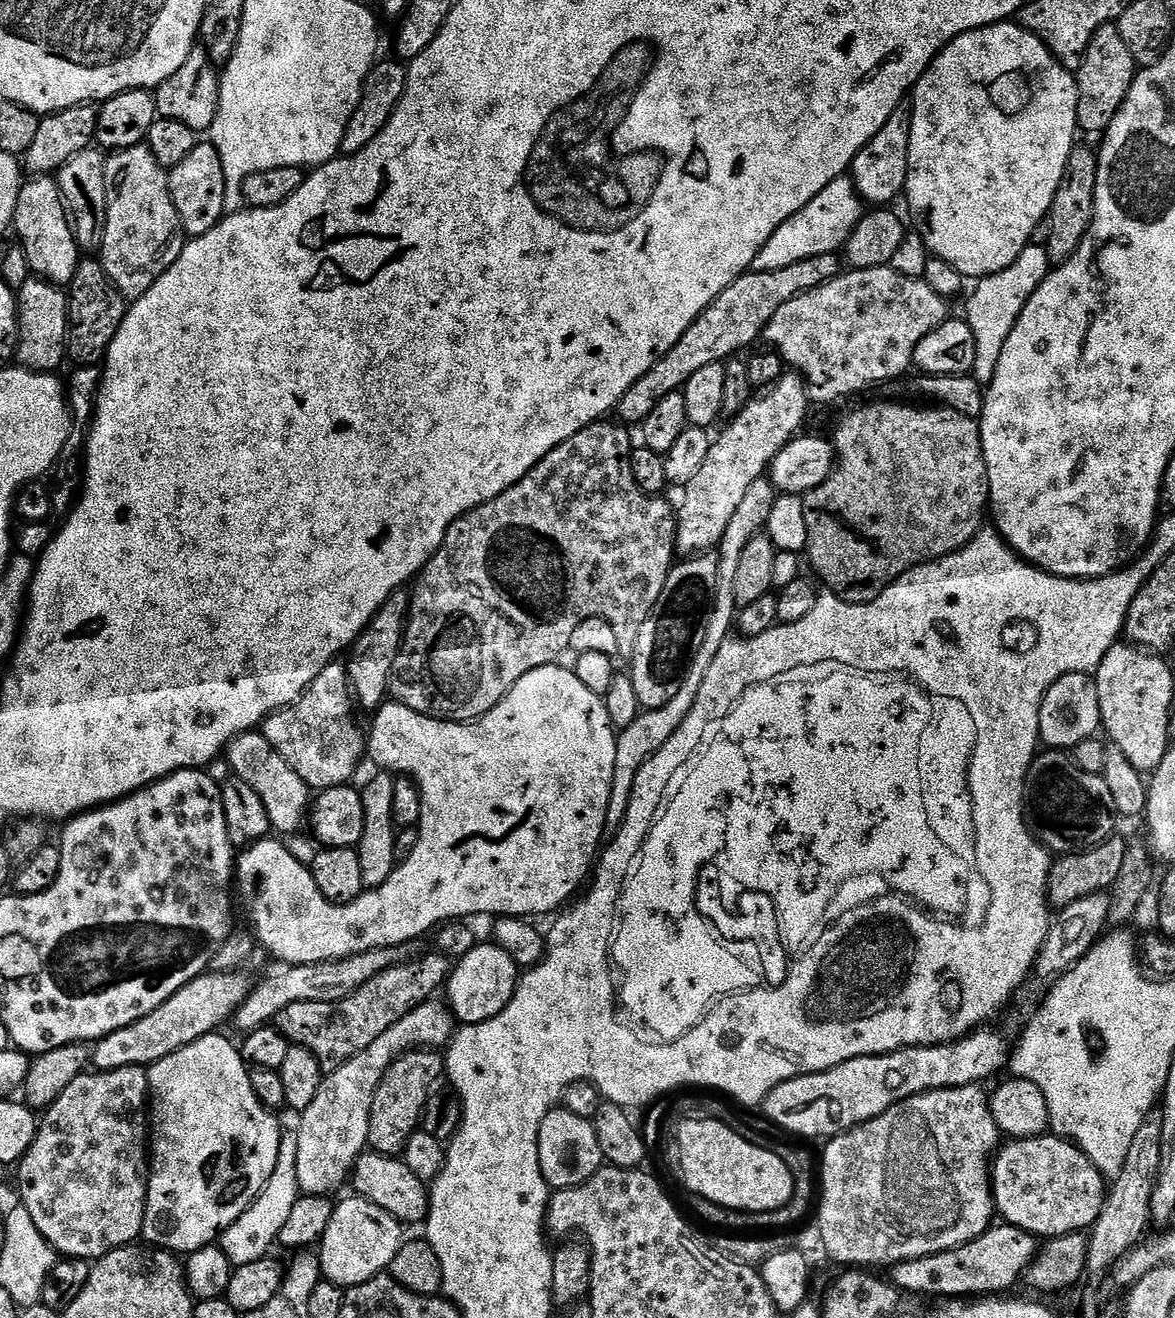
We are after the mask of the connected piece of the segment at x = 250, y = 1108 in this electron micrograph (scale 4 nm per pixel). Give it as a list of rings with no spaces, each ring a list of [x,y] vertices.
[[[224,1034],[203,1036],[190,1046],[162,1058],[157,1064],[153,1064],[147,1069],[150,1093],[150,1175],[142,1236],[149,1245],[173,1254],[196,1252],[208,1244],[216,1244],[222,1233],[256,1201],[256,1196],[274,1174],[278,1162],[278,1146],[282,1127],[280,1128],[279,1122],[276,1121],[277,1117],[264,1108],[262,1102],[258,1102],[258,1098],[254,1098],[254,1090],[250,1090],[250,1078],[248,1077],[250,1068],[244,1057],[240,1055],[239,1047],[235,1043],[232,1045],[226,1037],[220,1035]]]

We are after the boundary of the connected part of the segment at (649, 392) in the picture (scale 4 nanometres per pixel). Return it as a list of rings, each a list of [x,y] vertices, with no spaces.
[[[837,253],[818,254],[818,258],[806,258],[806,262],[794,262],[794,266],[785,266],[782,270],[770,270],[769,272],[747,271],[740,276],[706,310],[699,316],[692,325],[678,338],[678,342],[666,355],[651,368],[646,375],[638,378],[630,390],[621,398],[618,405],[619,419],[625,425],[643,425],[644,419],[666,398],[670,393],[683,389],[684,384],[691,376],[698,374],[702,366],[727,362],[743,348],[748,348],[757,339],[763,337],[765,328],[794,298],[798,298],[804,292],[814,290],[834,277],[841,275],[842,260]]]

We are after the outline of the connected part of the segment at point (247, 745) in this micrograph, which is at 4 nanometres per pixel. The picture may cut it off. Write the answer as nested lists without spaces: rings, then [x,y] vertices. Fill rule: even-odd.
[[[253,730],[243,732],[241,736],[236,736],[228,743],[226,757],[228,764],[232,767],[231,775],[237,780],[246,782],[262,798],[262,806],[266,808],[266,814],[270,816],[273,829],[280,832],[296,832],[300,827],[305,827],[306,817],[310,812],[310,789],[294,770],[278,754],[274,746],[264,736],[263,731]],[[309,795],[309,796],[308,796]]]

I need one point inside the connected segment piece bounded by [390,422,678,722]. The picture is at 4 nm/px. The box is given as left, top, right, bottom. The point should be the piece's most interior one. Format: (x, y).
(575, 538)

